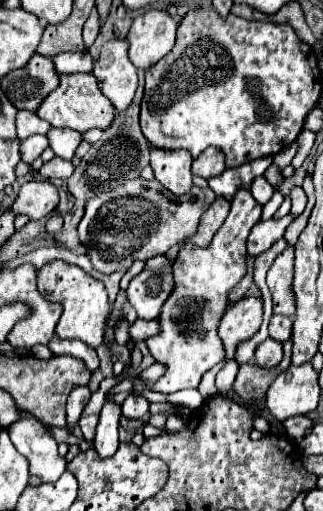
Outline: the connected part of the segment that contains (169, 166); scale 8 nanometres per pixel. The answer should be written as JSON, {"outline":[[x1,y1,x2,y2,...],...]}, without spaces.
{"outline":[[156,150,150,152,150,166,156,180,180,196,192,188,192,156,186,150]]}

